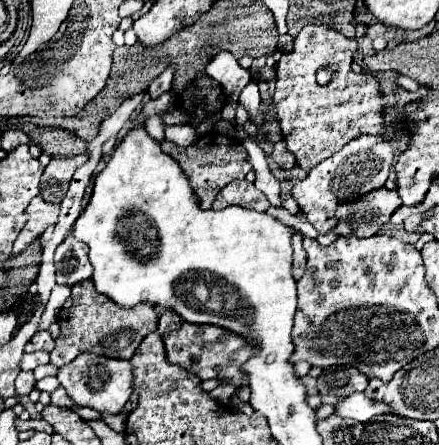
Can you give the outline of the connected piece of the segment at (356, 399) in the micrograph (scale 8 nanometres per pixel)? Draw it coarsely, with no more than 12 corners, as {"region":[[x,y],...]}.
{"region":[[354,393],[336,413],[366,423],[374,415],[394,413],[386,403]]}

